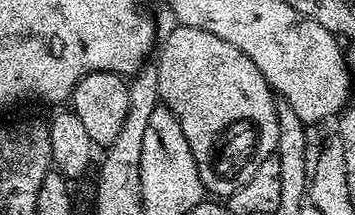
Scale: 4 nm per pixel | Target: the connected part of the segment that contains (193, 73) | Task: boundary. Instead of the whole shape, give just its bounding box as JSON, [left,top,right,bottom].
[156,24,278,199]

